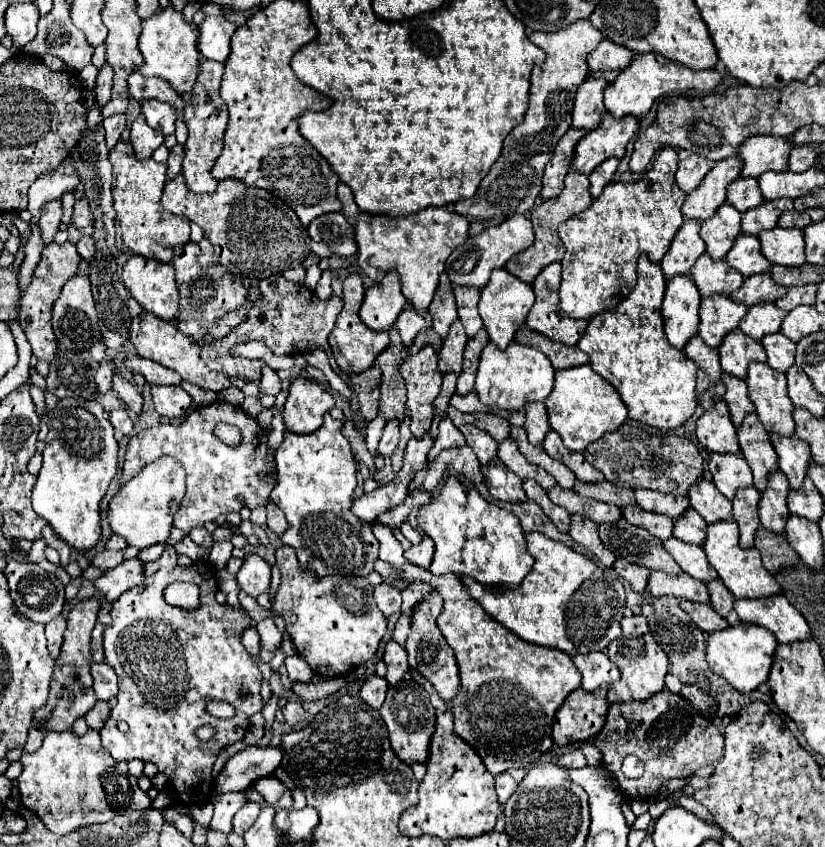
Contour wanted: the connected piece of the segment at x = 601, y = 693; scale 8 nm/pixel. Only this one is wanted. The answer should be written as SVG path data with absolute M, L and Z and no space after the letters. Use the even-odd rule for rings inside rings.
M608 687L596 689L594 693L582 693L582 689L570 693L562 703L562 709L554 715L552 739L556 745L568 745L586 741L596 735L606 721L606 699Z

